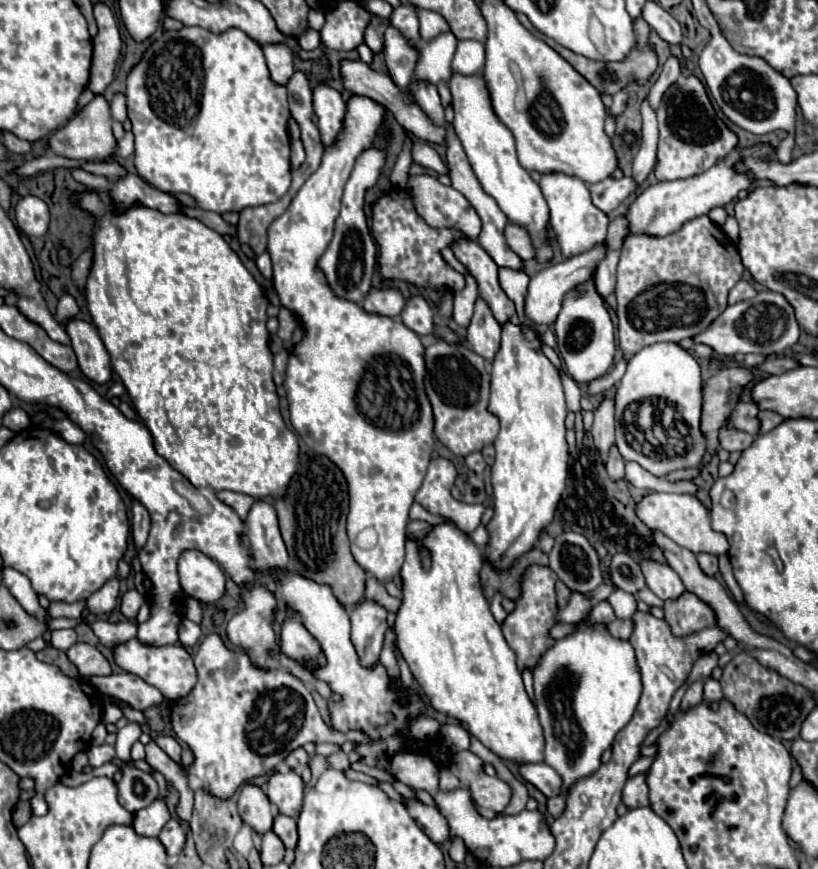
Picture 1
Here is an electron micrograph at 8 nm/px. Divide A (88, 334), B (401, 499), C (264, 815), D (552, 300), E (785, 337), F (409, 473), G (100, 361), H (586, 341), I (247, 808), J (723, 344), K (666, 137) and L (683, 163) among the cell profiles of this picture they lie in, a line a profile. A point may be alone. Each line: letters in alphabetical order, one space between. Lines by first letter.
A G
B F
C I
D
E J
H
K L

